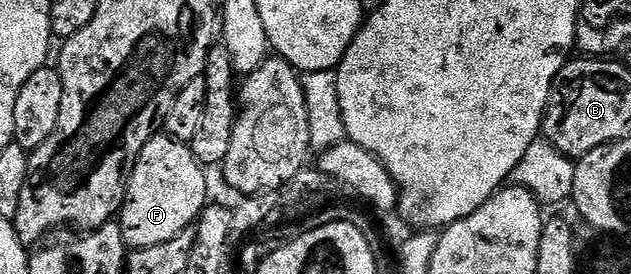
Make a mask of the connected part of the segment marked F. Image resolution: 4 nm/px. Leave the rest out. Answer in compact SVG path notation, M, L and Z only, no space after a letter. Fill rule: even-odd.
M164 135L153 136L143 151L139 151L139 159L125 189L125 203L121 206L119 224L126 246L130 250L156 247L190 228L210 200L205 173L206 170L197 162L192 148L186 142Z

